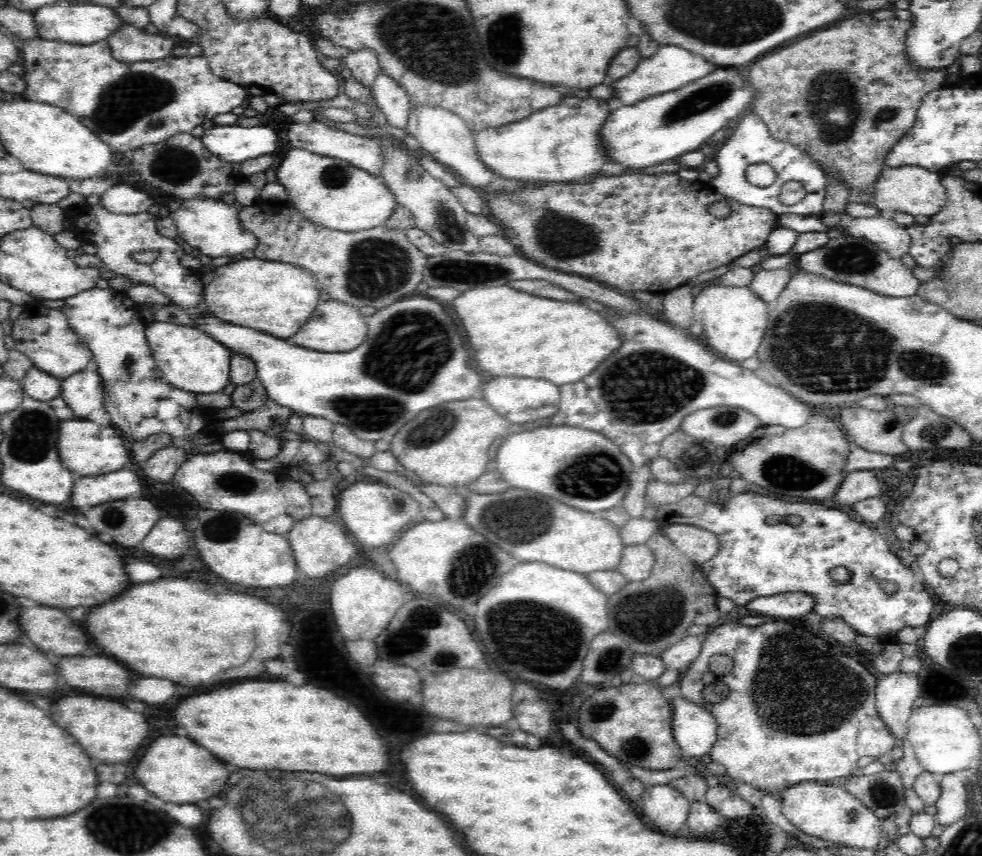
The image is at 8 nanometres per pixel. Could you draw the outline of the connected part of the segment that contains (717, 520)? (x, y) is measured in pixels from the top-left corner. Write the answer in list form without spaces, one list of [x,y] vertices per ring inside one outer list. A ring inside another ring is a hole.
[[[750,488],[749,490],[754,490],[754,492],[742,492],[742,494],[734,494],[734,496],[729,496],[728,492],[716,494],[714,497],[710,499],[704,499],[700,496],[695,496],[692,494],[686,498],[683,498],[681,501],[675,502],[674,504],[661,504],[656,506],[656,515],[655,521],[660,525],[668,525],[670,524],[690,524],[692,526],[697,526],[698,528],[703,528],[704,530],[709,530],[712,534],[716,535],[716,538],[719,542],[718,552],[706,562],[703,562],[699,568],[704,571],[706,578],[708,579],[709,585],[714,587],[717,596],[724,596],[724,598],[730,598],[735,606],[744,606],[744,604],[748,604],[750,600],[754,600],[754,598],[758,598],[758,596],[776,596],[777,594],[782,594],[785,592],[806,592],[812,597],[816,598],[816,606],[812,608],[818,616],[821,618],[836,616],[842,617],[846,623],[850,625],[850,627],[854,628],[857,634],[862,634],[864,636],[877,636],[883,642],[883,644],[888,644],[891,642],[890,639],[886,639],[884,636],[892,636],[897,632],[900,632],[904,626],[912,626],[912,628],[916,628],[916,626],[924,626],[929,622],[930,614],[932,614],[932,600],[930,600],[930,594],[927,591],[927,587],[924,583],[919,583],[914,581],[914,574],[912,573],[912,569],[910,566],[904,565],[900,559],[898,559],[898,555],[892,554],[890,552],[890,548],[888,548],[888,544],[886,544],[886,540],[878,534],[878,532],[870,527],[866,527],[859,521],[853,520],[848,514],[844,514],[844,511],[840,509],[836,510],[830,504],[824,503],[822,506],[820,504],[804,504],[804,502],[787,502],[783,500],[778,500],[776,496],[766,496],[766,494],[760,494],[760,491],[756,489]],[[789,514],[796,514],[796,516],[800,516],[802,518],[802,522],[798,524],[798,526],[793,526],[784,522],[784,517]],[[837,566],[846,567],[846,569],[850,570],[850,582],[846,582],[846,584],[836,584],[832,578],[830,578],[830,571]]]

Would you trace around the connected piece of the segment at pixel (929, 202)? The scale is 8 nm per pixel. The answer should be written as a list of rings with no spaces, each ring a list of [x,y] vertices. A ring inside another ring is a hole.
[[[920,167],[884,168],[873,182],[872,194],[874,206],[885,215],[906,212],[914,217],[922,215],[930,218],[938,214],[946,204],[946,191],[940,174]]]

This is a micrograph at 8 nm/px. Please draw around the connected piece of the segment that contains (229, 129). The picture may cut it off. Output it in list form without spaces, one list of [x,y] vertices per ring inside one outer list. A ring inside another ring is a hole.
[[[265,124],[252,127],[216,125],[205,130],[201,138],[208,151],[230,163],[266,156],[278,148],[276,132]]]

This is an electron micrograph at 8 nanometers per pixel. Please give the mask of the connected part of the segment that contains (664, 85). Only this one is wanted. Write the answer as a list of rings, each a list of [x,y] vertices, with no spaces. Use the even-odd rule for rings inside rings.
[[[666,45],[660,47],[658,52],[650,58],[642,58],[632,74],[624,76],[622,80],[612,84],[613,104],[633,105],[641,100],[664,94],[665,92],[677,91],[685,84],[697,82],[705,76],[712,74],[718,66],[707,61],[705,57],[692,53],[689,49],[679,46]]]

